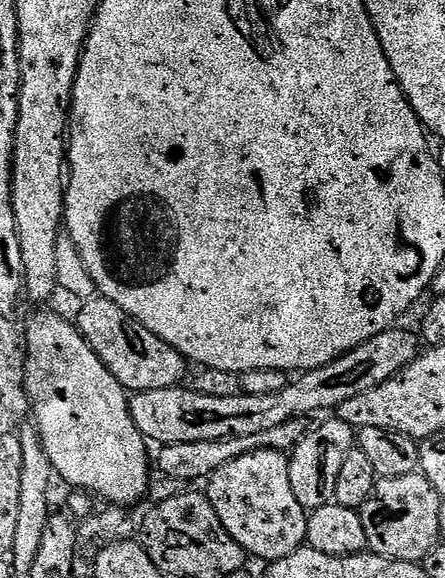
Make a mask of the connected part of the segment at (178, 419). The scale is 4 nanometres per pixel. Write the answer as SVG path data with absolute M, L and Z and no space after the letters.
M393 327L374 335L357 349L326 363L326 367L301 373L289 380L282 391L270 395L240 393L235 397L215 397L197 393L191 387L132 393L132 422L145 439L157 441L157 446L163 447L178 443L206 443L210 439L246 439L246 435L258 435L258 431L282 427L282 423L295 417L308 419L311 413L320 413L323 409L339 410L347 401L352 401L354 395L362 395L362 391L370 391L370 387L386 383L386 379L405 369L417 357L417 334L400 328Z

